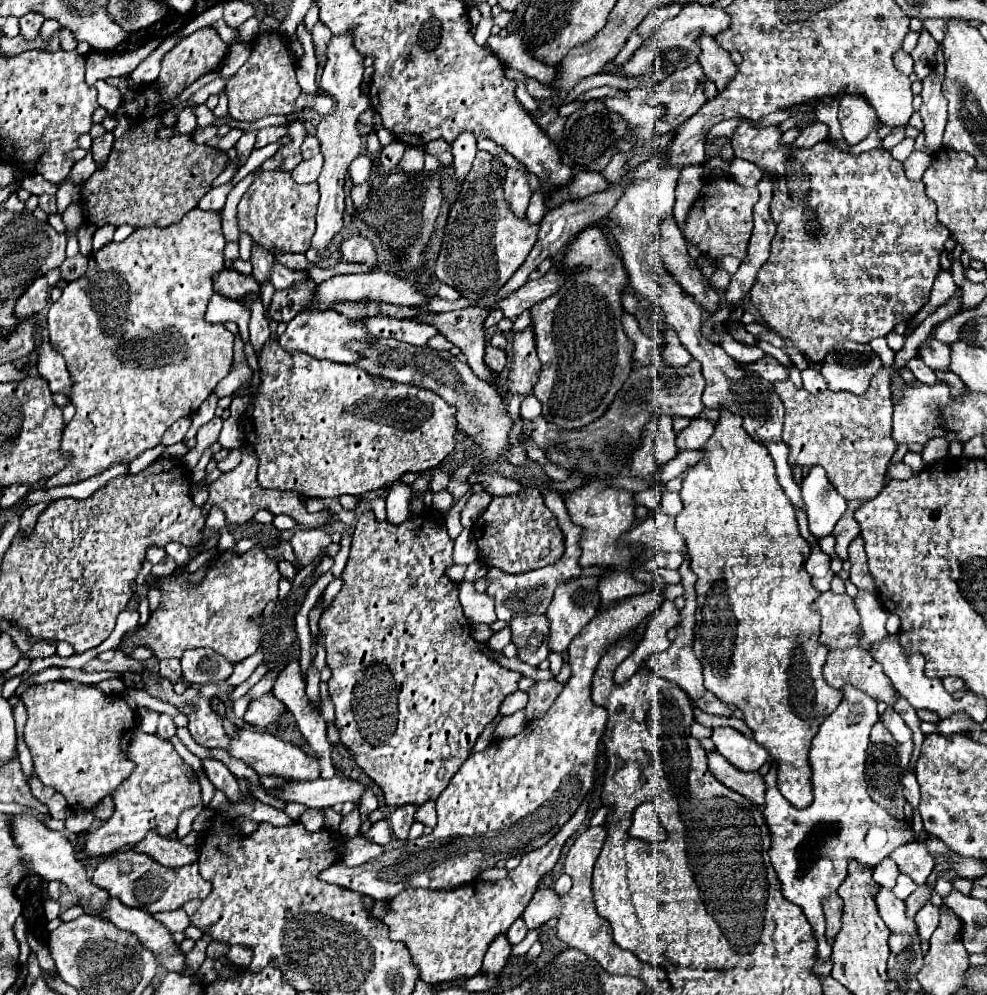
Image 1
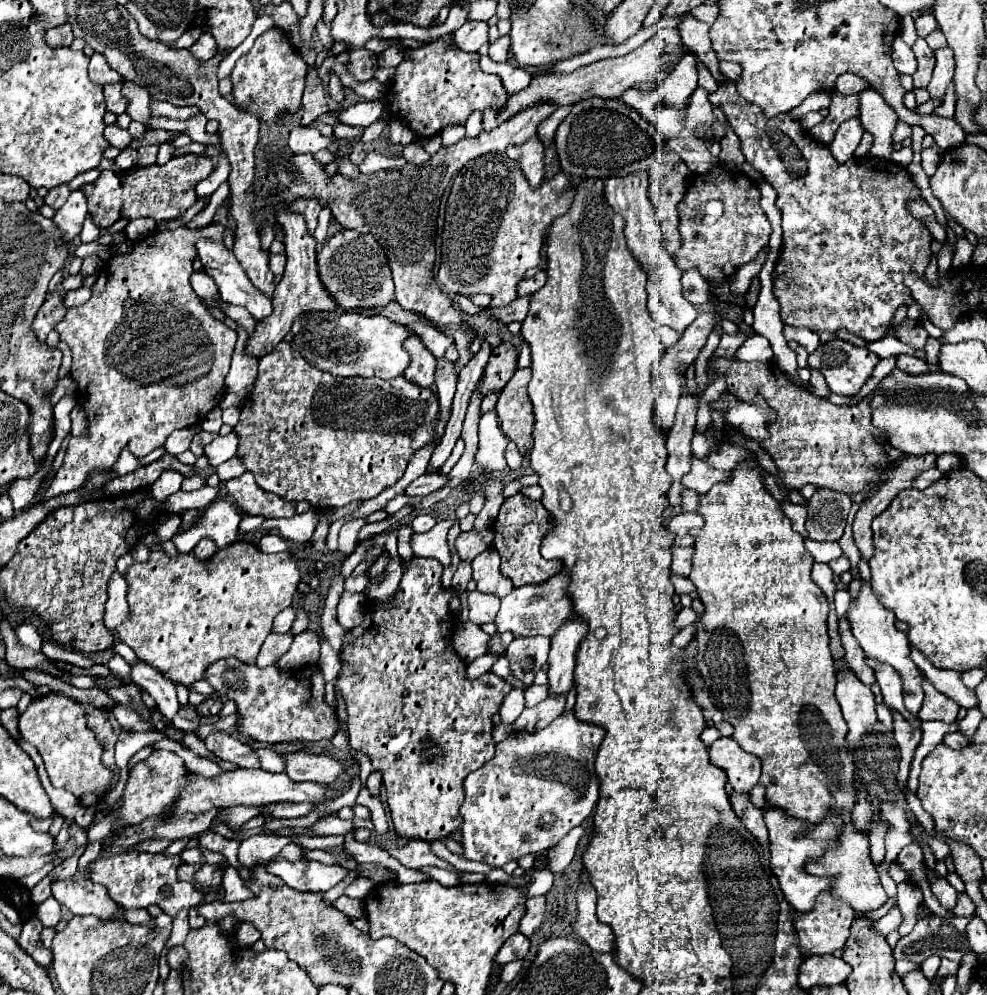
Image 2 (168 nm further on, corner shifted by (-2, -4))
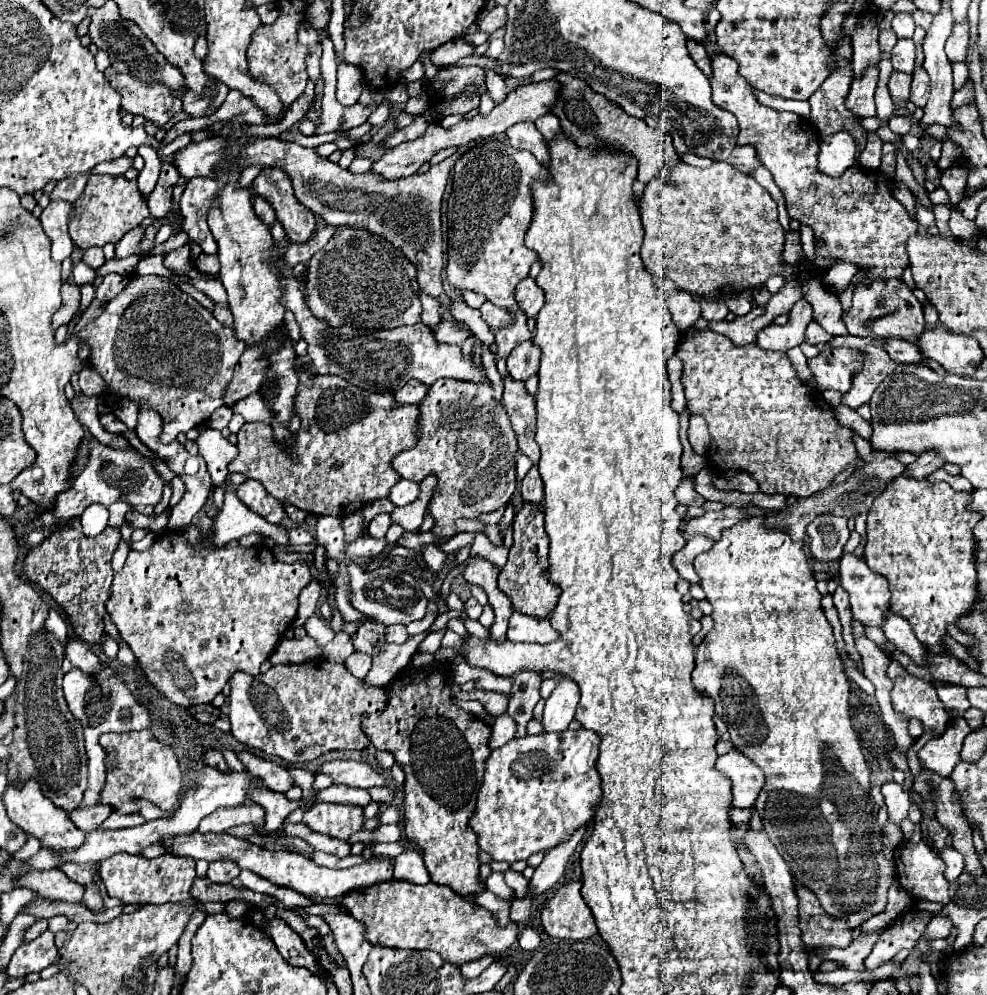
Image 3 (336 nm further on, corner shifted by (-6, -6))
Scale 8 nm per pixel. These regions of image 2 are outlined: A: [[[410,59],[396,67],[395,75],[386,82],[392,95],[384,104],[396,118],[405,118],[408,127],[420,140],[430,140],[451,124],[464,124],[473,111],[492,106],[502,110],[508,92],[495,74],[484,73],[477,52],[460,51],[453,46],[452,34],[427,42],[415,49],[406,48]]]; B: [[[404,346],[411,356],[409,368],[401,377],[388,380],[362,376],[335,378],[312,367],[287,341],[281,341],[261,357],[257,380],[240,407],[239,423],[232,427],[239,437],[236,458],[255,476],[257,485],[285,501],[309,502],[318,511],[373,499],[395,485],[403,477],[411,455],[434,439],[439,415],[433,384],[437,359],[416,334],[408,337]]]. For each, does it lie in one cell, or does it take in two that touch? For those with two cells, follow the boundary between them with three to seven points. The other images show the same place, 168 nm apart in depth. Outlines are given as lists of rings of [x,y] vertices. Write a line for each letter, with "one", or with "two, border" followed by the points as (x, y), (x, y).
A: one
B: two, border (402, 375), (418, 386), (423, 388), (431, 387), (433, 389)

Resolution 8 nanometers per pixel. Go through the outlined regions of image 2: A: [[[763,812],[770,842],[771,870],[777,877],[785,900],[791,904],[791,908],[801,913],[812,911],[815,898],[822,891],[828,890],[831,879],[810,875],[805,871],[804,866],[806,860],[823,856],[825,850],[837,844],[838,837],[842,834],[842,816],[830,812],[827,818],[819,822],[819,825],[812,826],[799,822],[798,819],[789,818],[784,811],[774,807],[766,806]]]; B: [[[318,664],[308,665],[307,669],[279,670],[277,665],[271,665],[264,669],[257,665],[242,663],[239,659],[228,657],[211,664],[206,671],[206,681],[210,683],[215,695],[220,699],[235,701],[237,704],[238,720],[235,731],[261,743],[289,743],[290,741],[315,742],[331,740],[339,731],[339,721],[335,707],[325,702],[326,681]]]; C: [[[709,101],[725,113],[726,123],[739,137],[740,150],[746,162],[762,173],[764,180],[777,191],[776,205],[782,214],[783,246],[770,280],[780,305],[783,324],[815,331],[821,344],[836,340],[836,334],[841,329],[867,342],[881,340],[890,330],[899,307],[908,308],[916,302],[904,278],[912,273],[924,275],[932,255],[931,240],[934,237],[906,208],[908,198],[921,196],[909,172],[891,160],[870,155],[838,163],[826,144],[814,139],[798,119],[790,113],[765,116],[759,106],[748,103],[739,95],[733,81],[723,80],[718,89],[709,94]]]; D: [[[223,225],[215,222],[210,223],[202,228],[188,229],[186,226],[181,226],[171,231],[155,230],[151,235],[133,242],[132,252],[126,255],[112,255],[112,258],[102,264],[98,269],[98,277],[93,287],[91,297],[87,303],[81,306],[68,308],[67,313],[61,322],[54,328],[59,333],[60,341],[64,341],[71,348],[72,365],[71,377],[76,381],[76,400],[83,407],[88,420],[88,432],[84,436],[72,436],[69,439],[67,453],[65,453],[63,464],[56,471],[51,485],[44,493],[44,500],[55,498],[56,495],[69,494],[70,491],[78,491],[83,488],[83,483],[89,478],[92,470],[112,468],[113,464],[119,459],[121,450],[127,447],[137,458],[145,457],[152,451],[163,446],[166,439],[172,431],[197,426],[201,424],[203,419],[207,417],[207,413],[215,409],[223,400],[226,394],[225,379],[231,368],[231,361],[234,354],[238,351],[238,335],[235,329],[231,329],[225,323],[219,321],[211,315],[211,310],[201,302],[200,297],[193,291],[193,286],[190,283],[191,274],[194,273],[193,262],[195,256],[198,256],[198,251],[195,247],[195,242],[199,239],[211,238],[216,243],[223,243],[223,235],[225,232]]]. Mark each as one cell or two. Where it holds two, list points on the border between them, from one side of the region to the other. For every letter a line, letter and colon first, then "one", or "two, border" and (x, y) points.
A: one
B: one
C: one
D: one

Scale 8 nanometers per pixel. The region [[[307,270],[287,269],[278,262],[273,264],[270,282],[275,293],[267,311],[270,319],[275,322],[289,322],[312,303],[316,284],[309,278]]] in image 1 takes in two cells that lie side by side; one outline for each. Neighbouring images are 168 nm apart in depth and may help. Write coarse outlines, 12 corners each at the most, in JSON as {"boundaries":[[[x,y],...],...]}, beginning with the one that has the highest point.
{"boundaries":[[[274,263],[270,282],[284,291],[309,278],[308,269]],[[307,278],[275,290],[267,316],[291,321],[312,303],[315,281]]]}

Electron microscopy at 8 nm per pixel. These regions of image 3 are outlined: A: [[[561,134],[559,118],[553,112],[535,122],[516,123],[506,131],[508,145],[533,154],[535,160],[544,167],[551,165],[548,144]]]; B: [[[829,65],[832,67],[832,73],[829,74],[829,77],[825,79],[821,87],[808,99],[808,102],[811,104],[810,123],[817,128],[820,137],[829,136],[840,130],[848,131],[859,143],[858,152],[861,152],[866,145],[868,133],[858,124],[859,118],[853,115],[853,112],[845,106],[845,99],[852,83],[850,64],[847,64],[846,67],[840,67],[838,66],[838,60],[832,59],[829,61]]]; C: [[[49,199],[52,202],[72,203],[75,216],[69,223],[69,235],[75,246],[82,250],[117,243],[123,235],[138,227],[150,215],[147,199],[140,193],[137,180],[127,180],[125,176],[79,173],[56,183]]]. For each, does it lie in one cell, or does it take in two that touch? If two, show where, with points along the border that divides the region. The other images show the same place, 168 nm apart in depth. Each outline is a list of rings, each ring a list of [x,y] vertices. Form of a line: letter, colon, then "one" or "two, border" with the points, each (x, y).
A: two, border (534, 122), (534, 127), (547, 144)
B: one
C: two, border (90, 175), (86, 180), (82, 193), (72, 203)

